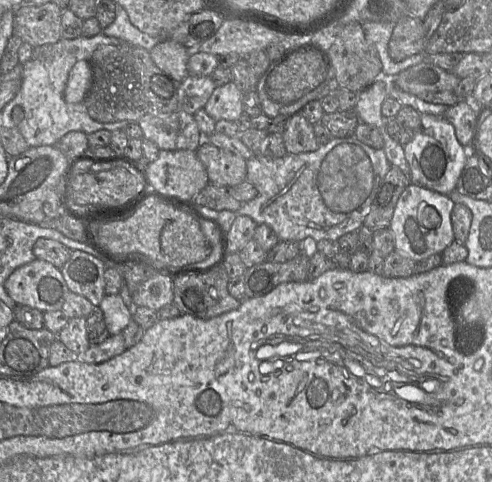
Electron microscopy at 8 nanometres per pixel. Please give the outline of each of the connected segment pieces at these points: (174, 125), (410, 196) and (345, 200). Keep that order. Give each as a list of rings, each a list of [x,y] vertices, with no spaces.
[[[178,110],[168,116],[144,116],[138,122],[144,138],[152,141],[160,150],[196,151],[203,142],[203,136],[194,115]]]
[[[415,183],[407,186],[398,199],[389,226],[394,235],[395,250],[415,262],[420,262],[434,254],[442,254],[455,241],[451,222],[454,205],[448,195]]]
[[[354,135],[332,138],[313,152],[287,153],[281,158],[254,155],[247,160],[246,181],[257,189],[258,194],[254,199],[242,203],[237,214],[250,217],[257,225],[269,226],[280,241],[301,242],[307,237],[317,242],[323,239],[338,240],[344,234],[358,231],[364,226],[376,189],[390,167],[384,149],[374,149]]]

